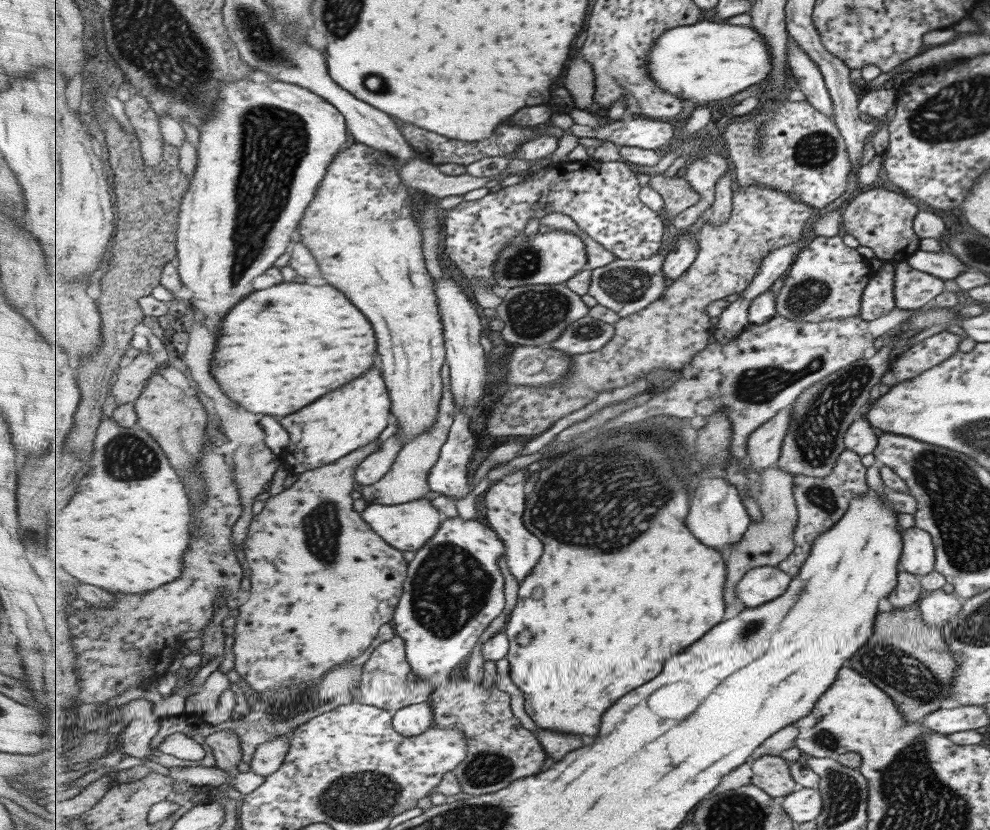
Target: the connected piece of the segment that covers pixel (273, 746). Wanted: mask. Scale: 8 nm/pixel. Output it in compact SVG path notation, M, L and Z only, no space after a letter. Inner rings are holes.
M292 733L280 736L277 740L265 742L260 748L256 750L255 757L250 763L250 769L255 775L262 777L269 777L271 774L277 773L289 752L289 739Z

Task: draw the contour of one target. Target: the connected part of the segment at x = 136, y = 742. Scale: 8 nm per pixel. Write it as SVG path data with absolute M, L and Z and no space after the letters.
M135 699L113 711L115 722L125 722L122 748L134 758L149 761L153 754L152 740L162 727L162 719L153 714L155 704L146 699Z

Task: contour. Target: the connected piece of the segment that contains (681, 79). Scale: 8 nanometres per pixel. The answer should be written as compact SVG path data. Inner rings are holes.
M710 20L668 30L660 36L648 56L648 69L652 71L656 85L696 105L725 100L767 80L775 65L768 42L755 27Z

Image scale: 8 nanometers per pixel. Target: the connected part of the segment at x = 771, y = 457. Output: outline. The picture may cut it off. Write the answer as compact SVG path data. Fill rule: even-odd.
M793 406L785 408L766 422L762 424L750 434L748 438L748 456L752 458L752 466L754 468L758 468L762 470L762 468L769 468L771 466L776 466L778 460L781 458L782 455L782 446L788 433L789 427L791 426L791 415L793 414Z

